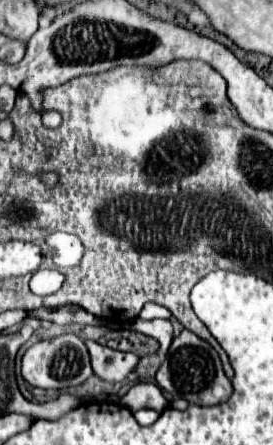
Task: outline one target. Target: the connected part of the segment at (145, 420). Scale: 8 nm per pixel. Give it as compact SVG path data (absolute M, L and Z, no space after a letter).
M143 408L143 410L137 410L137 412L133 412L133 416L135 416L135 420L137 420L141 426L151 426L151 424L153 424L153 422L159 418L159 412Z

